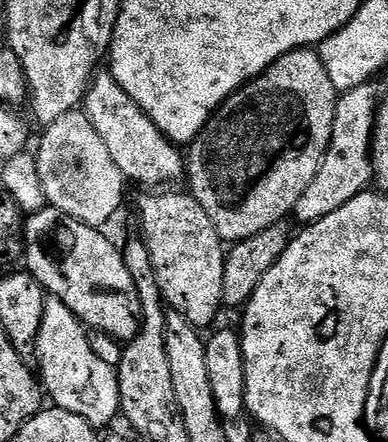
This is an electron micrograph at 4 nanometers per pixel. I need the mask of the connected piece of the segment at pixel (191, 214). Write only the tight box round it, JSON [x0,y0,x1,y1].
[140,190,226,330]

